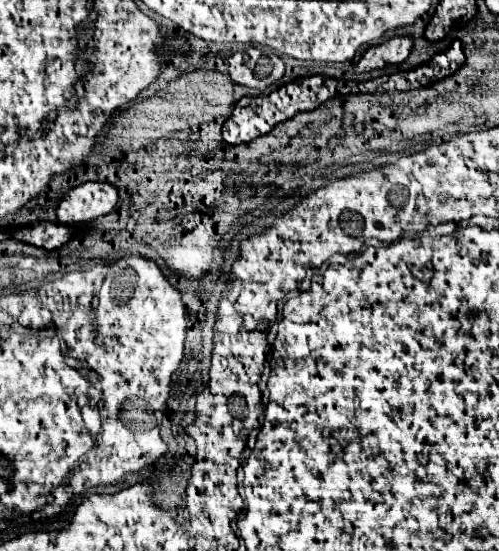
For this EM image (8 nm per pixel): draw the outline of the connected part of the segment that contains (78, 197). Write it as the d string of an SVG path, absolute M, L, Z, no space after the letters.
M81 183L67 191L57 205L57 221L63 225L85 223L107 215L117 203L117 189L111 183Z

